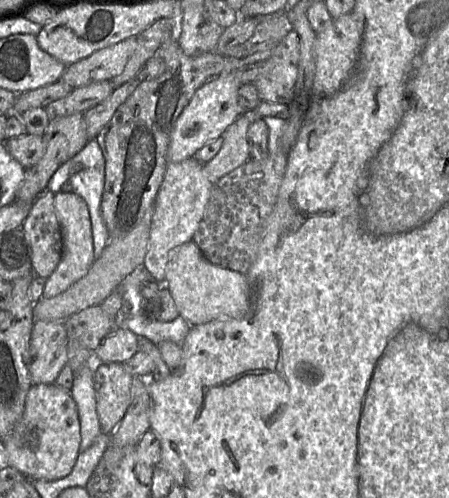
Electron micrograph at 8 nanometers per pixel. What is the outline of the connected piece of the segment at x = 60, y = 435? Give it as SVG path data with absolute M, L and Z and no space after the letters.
M33 384L25 399L23 415L13 431L1 441L1 464L7 464L31 480L58 480L68 474L80 453L80 422L76 403L70 390L57 384Z

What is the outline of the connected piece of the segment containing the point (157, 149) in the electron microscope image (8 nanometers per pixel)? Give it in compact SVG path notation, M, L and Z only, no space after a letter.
M173 18L170 40L161 45L157 54L164 60L165 70L154 79L140 83L101 129L96 140L105 159L105 184L101 214L110 241L125 236L153 209L169 160L168 148L174 125L194 93L222 72L235 72L242 67L266 60L277 46L272 42L246 42L241 57L227 60L213 51L195 56L186 55L179 46L181 18Z

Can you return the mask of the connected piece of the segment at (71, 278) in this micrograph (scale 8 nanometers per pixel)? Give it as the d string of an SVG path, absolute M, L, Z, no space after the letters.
M60 191L55 194L54 207L61 229L63 251L57 267L45 279L42 298L52 298L66 291L88 273L95 260L91 219L84 199L74 192Z

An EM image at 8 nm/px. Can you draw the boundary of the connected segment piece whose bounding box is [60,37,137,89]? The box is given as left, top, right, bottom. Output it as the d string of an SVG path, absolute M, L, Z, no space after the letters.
M130 37L90 56L67 65L61 81L73 89L93 82L111 81L119 75L137 47L137 38Z

